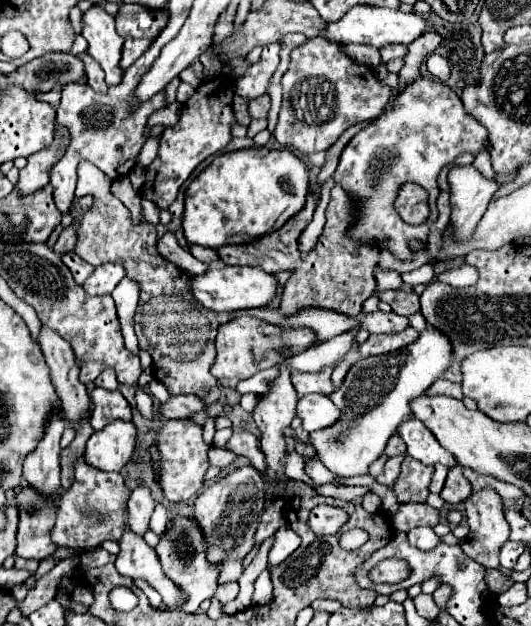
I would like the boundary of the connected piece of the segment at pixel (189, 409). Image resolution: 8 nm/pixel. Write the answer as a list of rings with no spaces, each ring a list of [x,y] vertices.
[[[178,395],[178,397],[170,397],[168,403],[160,405],[160,411],[164,417],[168,419],[192,419],[198,411],[206,411],[204,401],[200,401],[200,397],[192,397],[192,395]]]

